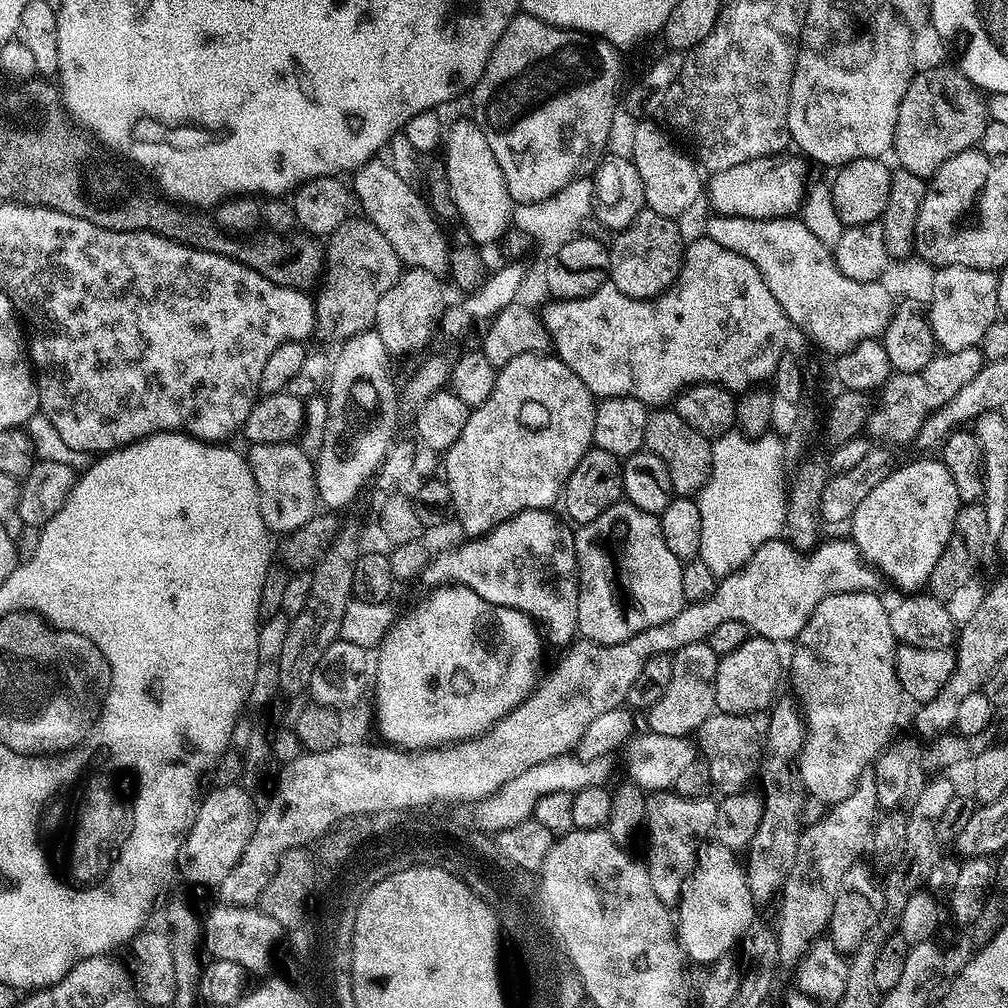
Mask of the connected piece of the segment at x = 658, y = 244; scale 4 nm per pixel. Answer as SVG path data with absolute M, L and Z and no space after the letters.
M645 207L622 231L611 238L608 248L608 279L622 294L639 300L655 300L676 281L684 265L686 236L680 233L675 219Z

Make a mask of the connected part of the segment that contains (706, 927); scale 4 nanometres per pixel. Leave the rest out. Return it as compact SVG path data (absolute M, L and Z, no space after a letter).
M705 842L700 846L700 853L696 856L696 865L692 867L691 874L680 891L680 899L674 908L674 920L676 925L676 939L680 945L680 951L689 961L696 964L711 966L716 960L729 955L731 949L740 939L749 935L753 927L752 919L756 916L758 905L750 894L748 874L743 863L736 861L737 853L724 844L717 842Z

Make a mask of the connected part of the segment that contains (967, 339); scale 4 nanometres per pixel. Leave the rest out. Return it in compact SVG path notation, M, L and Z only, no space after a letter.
M946 266L936 268L933 274L933 298L930 303L928 320L932 323L932 333L937 345L943 351L957 352L979 345L981 338L990 330L992 323L998 319L998 276L995 271L986 268L971 268L970 266Z

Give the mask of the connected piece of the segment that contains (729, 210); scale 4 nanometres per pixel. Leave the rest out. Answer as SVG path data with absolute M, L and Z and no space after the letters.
M777 154L775 156L763 156L757 160L751 160L750 162L744 162L738 166L732 166L730 170L722 170L721 172L711 173L710 179L712 181L707 181L706 184L706 196L709 196L712 199L713 209L719 210L724 214L731 214L733 216L750 216L752 218L758 218L759 220L775 220L777 218L792 218L801 211L803 199L806 195L806 183L804 184L804 166L803 164L788 156L789 154Z

